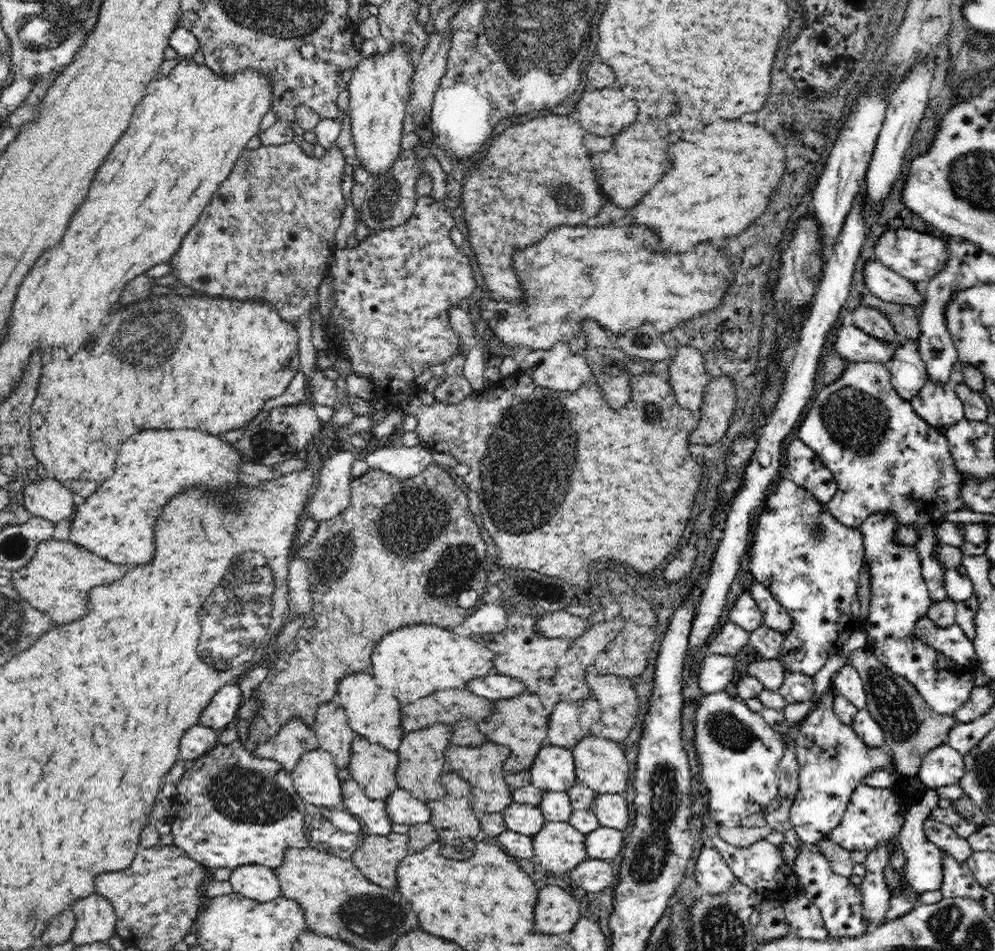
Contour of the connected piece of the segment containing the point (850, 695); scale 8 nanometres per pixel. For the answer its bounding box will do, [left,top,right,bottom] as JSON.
[831,666,867,711]

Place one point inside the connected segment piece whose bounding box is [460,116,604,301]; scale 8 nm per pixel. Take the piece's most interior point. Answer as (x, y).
(535, 176)

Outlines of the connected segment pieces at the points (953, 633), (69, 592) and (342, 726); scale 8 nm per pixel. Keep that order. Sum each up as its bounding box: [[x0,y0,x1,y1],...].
[[912,616,977,668],[11,540,128,625],[312,701,356,770]]

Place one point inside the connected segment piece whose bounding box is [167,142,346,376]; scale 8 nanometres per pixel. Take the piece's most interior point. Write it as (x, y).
(267, 235)

